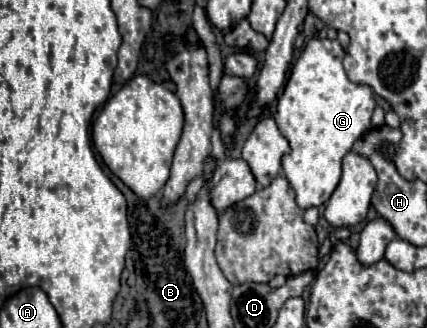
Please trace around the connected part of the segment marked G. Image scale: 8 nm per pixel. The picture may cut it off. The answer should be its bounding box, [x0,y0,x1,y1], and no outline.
[275,40,375,210]

